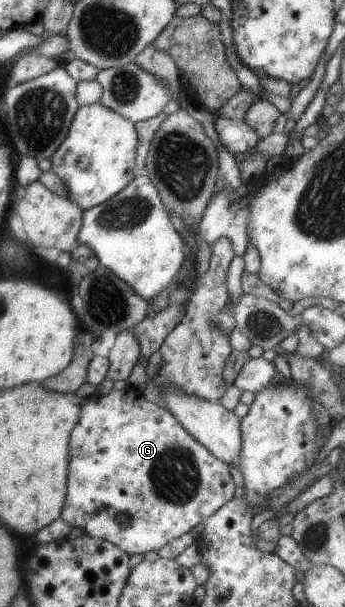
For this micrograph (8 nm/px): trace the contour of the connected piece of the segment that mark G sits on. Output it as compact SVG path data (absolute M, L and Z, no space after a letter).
M135 386L116 390L107 395L97 395L86 399L81 406L81 413L77 425L73 428L69 440L69 457L67 495L64 501L62 518L73 528L83 529L85 535L99 538L114 543L119 549L130 556L134 553L149 553L158 551L172 539L181 537L190 532L198 523L203 523L210 515L213 515L223 504L232 499L235 491L235 483L231 479L229 467L224 461L217 459L204 445L201 445L179 423L179 420L167 409L159 407L144 398L144 395Z

